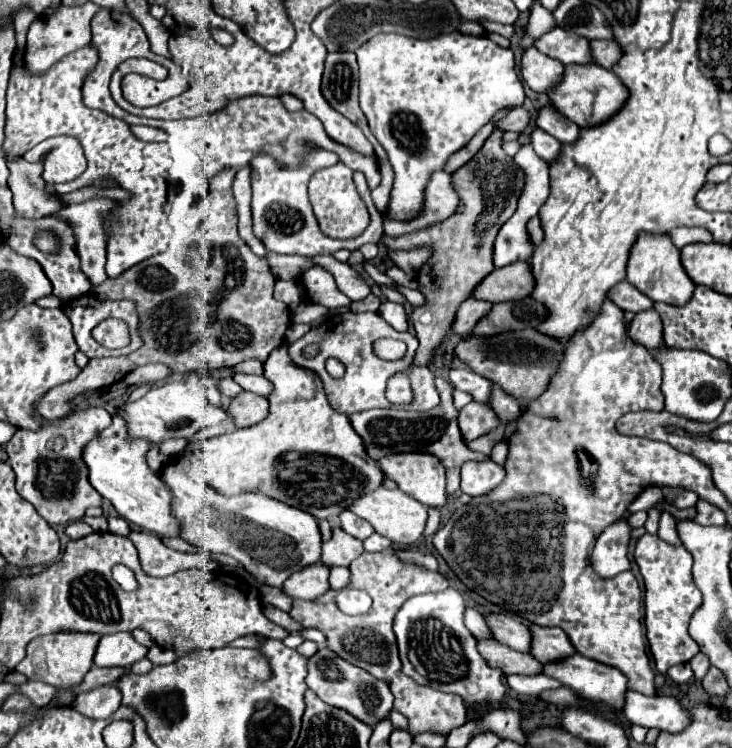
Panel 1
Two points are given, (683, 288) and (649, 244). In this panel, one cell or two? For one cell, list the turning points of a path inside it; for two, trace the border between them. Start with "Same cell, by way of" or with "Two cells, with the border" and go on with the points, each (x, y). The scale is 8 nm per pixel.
Same cell, by way of (667, 265)

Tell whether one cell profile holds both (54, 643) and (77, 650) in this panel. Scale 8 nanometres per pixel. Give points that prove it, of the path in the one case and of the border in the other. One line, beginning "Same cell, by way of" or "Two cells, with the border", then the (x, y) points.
Same cell, by way of (66, 649)

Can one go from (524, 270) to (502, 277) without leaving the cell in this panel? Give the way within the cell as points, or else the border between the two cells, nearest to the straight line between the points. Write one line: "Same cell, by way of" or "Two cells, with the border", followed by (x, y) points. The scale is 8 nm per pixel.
Same cell, by way of (513, 276)

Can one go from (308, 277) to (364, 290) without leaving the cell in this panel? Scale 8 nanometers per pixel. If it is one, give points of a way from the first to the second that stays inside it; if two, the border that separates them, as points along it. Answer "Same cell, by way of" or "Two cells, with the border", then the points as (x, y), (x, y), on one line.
Two cells, with the border (316, 265), (328, 270), (333, 275), (337, 288), (352, 301)

